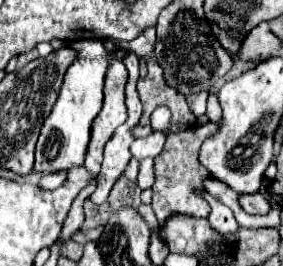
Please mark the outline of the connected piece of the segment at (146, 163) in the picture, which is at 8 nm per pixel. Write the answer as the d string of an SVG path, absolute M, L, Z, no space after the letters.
M143 159L139 163L139 175L137 175L139 187L141 189L151 189L153 179L155 179L155 175L153 175L153 159Z

